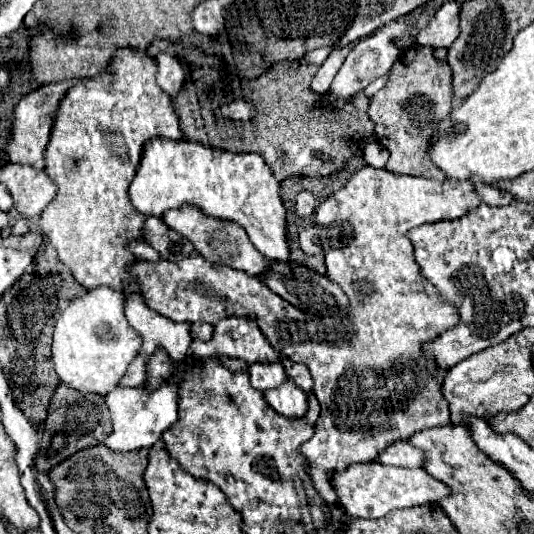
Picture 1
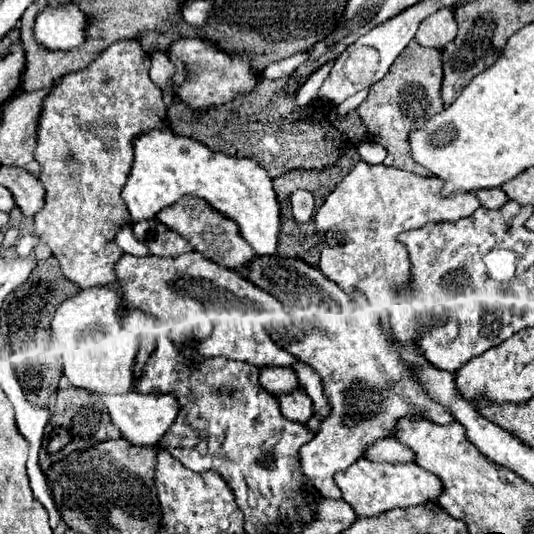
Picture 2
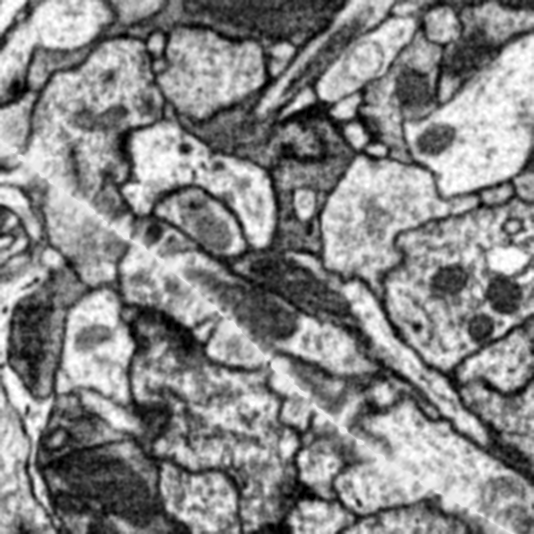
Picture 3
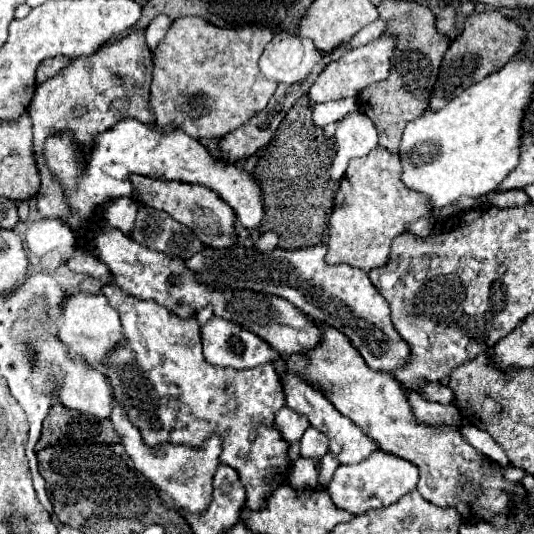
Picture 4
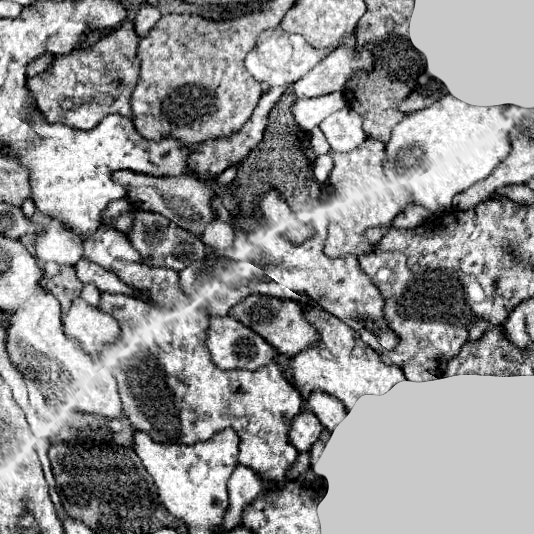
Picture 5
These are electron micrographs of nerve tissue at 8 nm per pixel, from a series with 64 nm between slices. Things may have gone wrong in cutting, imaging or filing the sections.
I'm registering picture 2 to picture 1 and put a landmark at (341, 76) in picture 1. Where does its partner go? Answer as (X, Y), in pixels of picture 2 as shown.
(336, 77)

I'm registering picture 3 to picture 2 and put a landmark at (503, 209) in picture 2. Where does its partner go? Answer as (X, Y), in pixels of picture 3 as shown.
(504, 205)

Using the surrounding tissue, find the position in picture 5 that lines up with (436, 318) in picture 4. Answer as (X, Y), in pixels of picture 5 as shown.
(433, 310)

